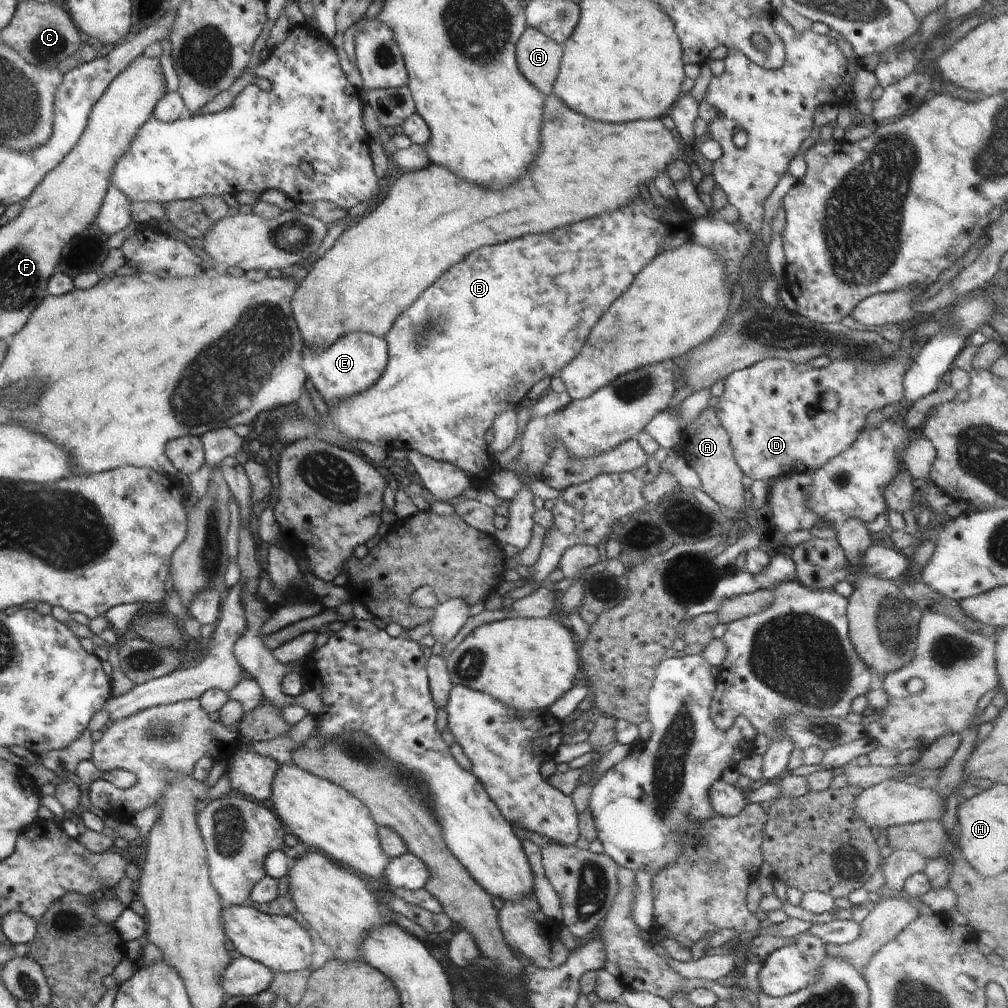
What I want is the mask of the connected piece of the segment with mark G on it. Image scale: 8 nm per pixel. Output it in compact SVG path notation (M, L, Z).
M526 27L516 47L520 72L546 97L553 94L553 84L563 55L563 43L557 43L539 30Z

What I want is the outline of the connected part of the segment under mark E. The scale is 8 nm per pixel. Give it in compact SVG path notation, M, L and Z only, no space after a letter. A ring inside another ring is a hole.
M353 332L341 336L329 347L307 347L303 342L301 367L320 398L332 406L369 389L387 367L388 354L385 339L370 333Z

